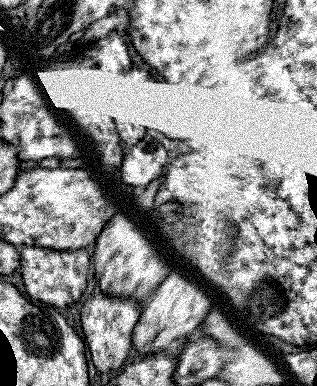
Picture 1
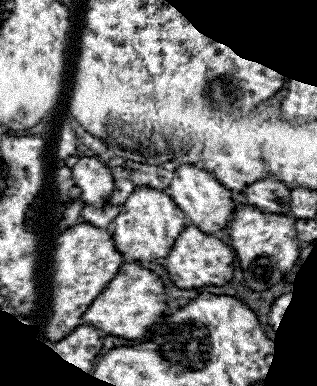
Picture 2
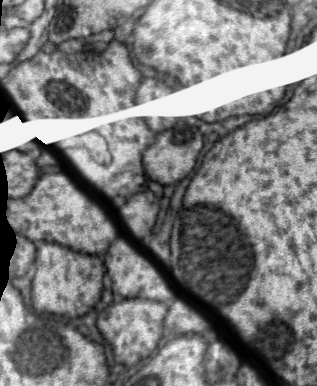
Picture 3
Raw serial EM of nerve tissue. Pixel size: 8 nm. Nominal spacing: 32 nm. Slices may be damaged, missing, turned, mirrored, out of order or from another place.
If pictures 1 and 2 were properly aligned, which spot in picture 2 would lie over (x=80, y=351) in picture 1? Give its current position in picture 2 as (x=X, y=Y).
(x=208, y=299)

